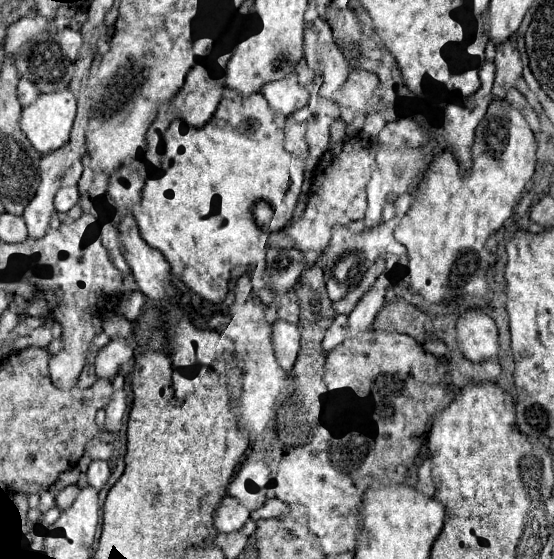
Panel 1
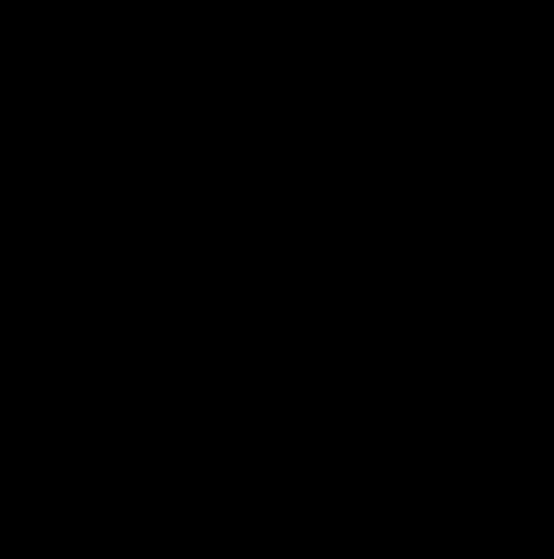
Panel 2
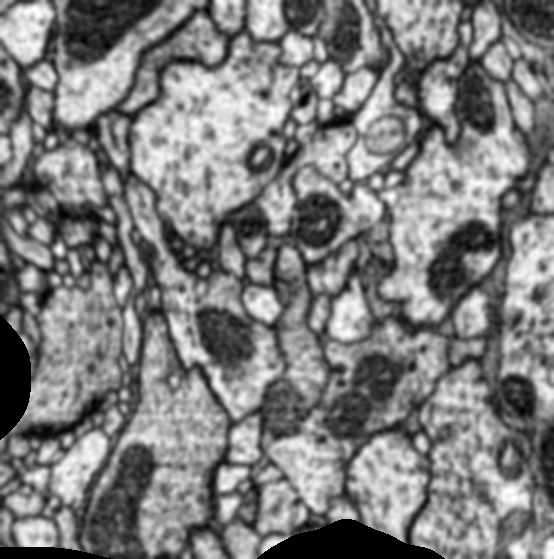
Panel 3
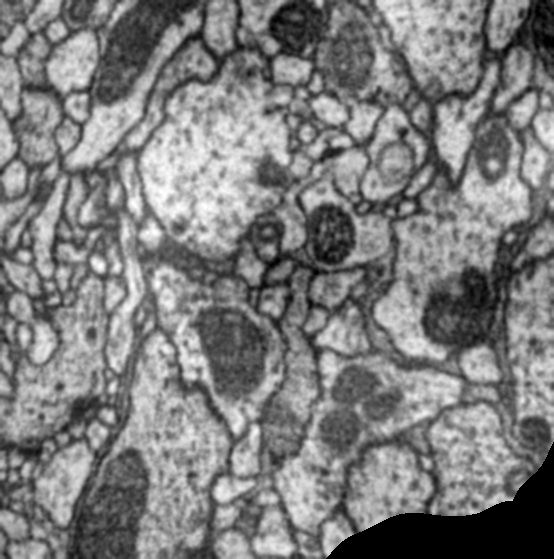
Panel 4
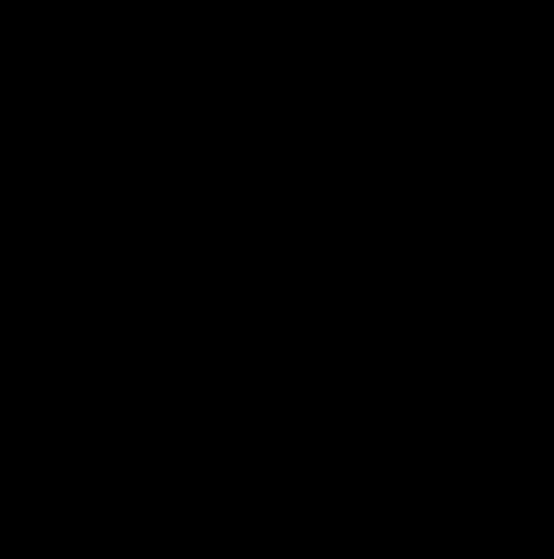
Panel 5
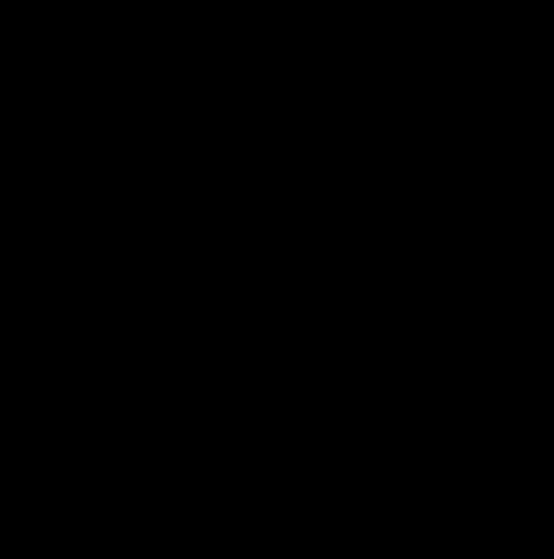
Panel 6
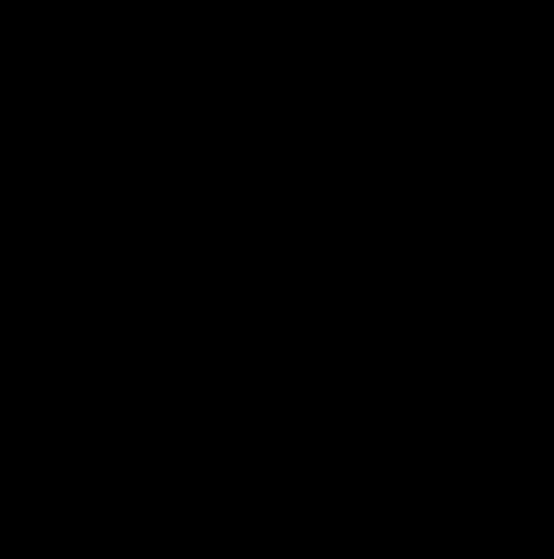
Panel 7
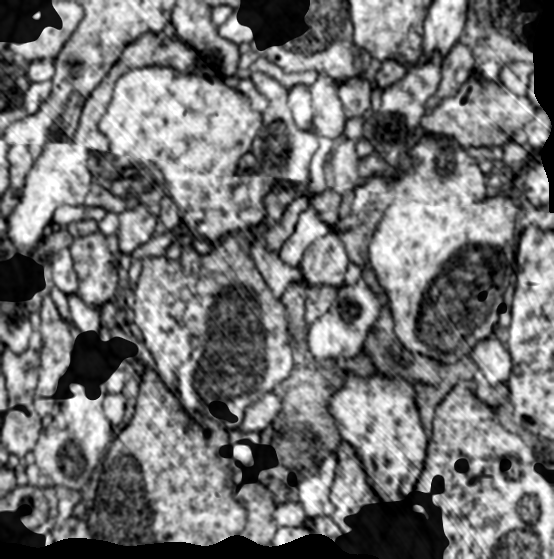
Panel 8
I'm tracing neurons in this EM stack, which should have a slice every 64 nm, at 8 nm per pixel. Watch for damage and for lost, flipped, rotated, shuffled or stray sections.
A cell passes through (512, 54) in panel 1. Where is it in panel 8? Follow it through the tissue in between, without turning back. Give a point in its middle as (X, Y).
(457, 67)

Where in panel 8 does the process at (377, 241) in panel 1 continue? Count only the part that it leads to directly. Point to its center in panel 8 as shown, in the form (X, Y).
(285, 154)

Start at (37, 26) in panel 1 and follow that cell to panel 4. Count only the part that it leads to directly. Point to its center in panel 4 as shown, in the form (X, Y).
(49, 6)

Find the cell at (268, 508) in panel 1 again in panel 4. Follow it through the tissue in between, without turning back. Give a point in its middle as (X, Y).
(267, 497)

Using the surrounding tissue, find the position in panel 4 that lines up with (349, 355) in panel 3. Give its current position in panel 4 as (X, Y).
(337, 363)

